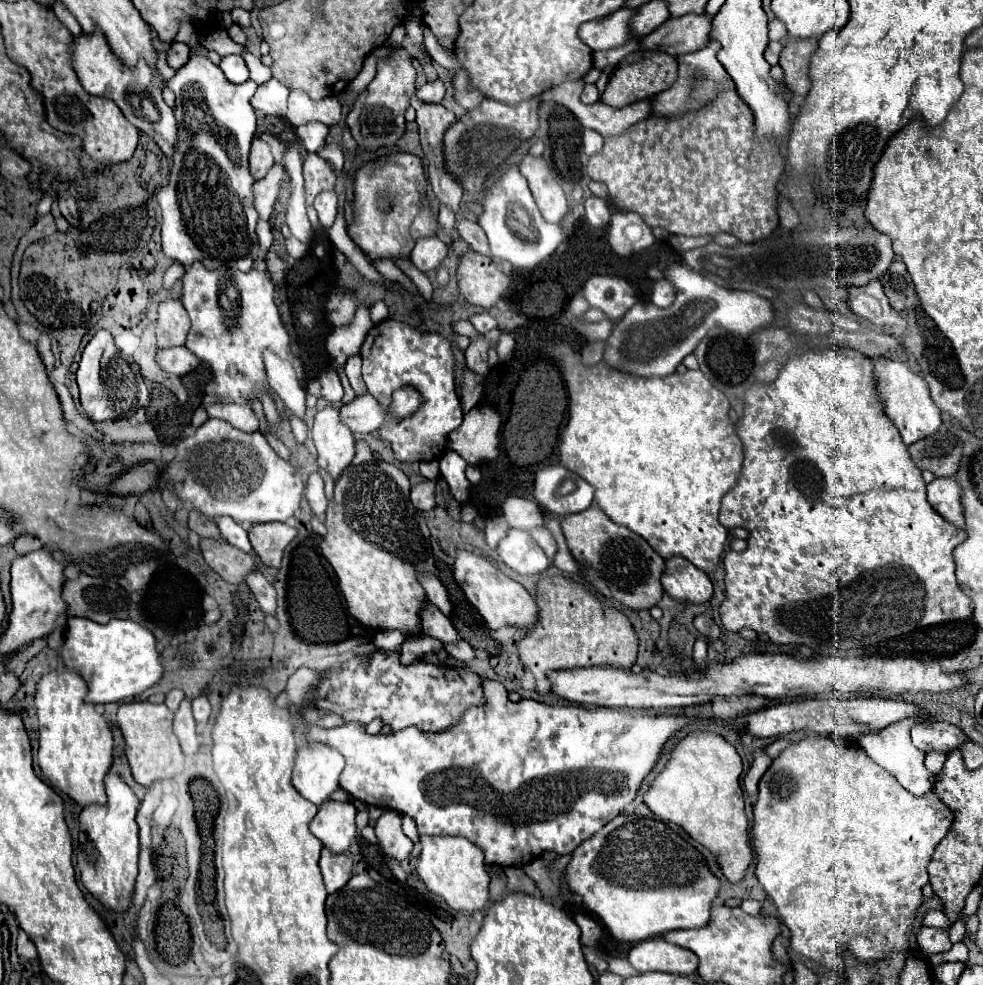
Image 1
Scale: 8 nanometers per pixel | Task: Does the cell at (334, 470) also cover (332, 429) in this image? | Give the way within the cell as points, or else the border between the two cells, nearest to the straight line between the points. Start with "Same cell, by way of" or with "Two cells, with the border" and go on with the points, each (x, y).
Same cell, by way of (330, 450)

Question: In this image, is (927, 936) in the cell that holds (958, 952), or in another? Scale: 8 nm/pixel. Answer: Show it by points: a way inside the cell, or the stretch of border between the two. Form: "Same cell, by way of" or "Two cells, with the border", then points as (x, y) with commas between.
Two cells, with the border (927, 957), (932, 956), (933, 954), (940, 954), (941, 952), (949, 951), (952, 948), (953, 944)

